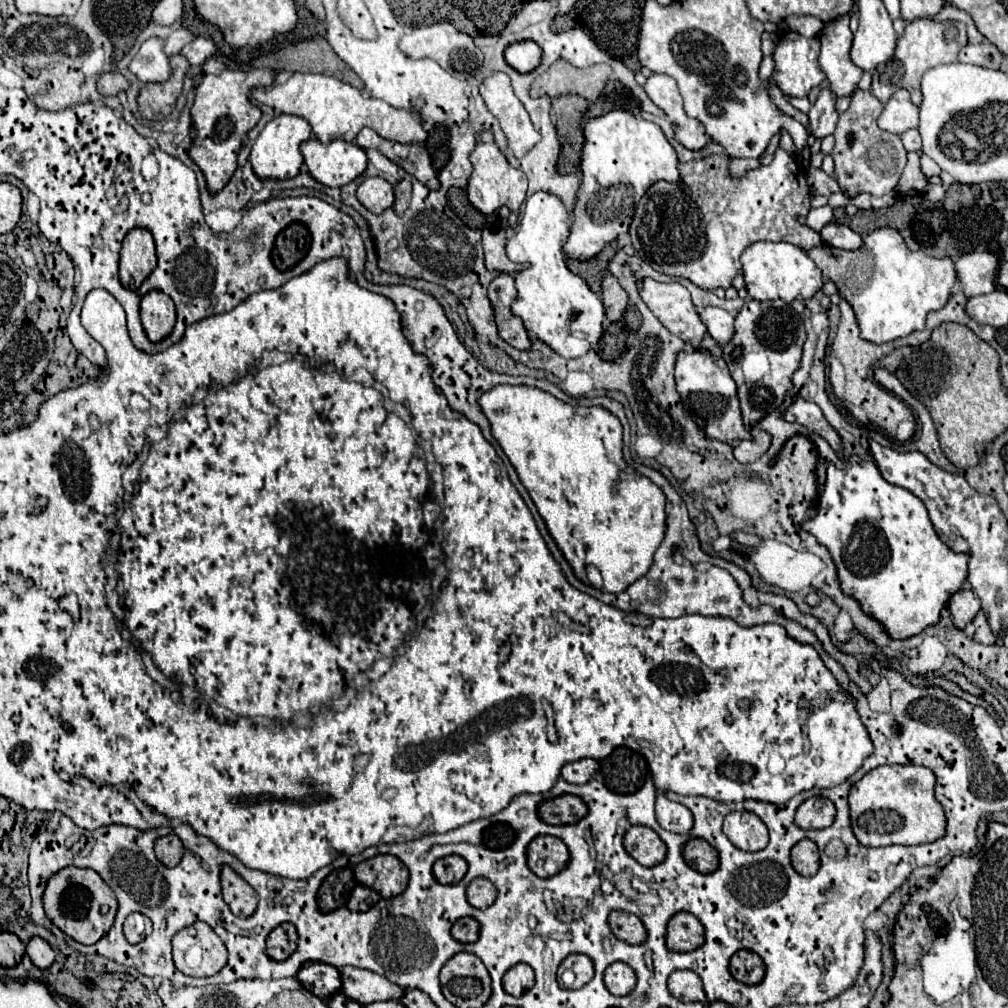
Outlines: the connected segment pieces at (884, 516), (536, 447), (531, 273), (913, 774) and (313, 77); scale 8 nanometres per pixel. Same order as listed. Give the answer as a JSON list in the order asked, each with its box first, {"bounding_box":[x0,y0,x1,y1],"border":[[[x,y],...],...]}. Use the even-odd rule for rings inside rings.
[{"bounding_box":[800,458,968,638],"border":[[[856,458],[856,462],[844,470],[830,464],[818,514],[802,522],[800,528],[814,534],[832,554],[842,592],[856,598],[864,614],[878,620],[892,638],[910,638],[920,634],[926,626],[936,626],[940,610],[948,604],[952,592],[958,592],[966,580],[968,554],[952,552],[934,532],[922,500],[906,488],[886,482],[872,460]]]},{"bounding_box":[480,384,666,592],"border":[[[498,384],[488,390],[480,400],[480,410],[486,414],[492,436],[498,440],[510,464],[516,468],[520,482],[536,504],[546,528],[574,574],[586,582],[584,564],[594,564],[604,578],[606,592],[622,592],[634,580],[644,576],[652,564],[652,556],[664,538],[666,512],[662,490],[644,474],[628,468],[622,458],[622,426],[608,410],[574,408],[560,402],[552,394],[530,386],[504,386]]]},{"bounding_box":[506,192,604,358],"border":[[[536,192],[526,200],[518,232],[506,242],[506,254],[526,268],[516,274],[518,296],[512,302],[512,314],[520,316],[524,328],[538,336],[562,358],[578,358],[598,346],[602,336],[604,306],[586,282],[566,268],[562,246],[570,234],[570,216],[558,196]]]},{"bounding_box":[848,764,944,846],"border":[[[884,764],[880,768],[870,770],[864,774],[850,790],[848,804],[850,804],[850,824],[852,832],[862,846],[890,846],[890,844],[926,844],[934,842],[944,836],[944,812],[942,806],[934,798],[934,782],[936,776],[932,770],[924,766],[910,766],[910,764]],[[886,814],[894,814],[892,818],[884,818]]]},{"bounding_box":[251,70,428,144],"border":[[[284,70],[275,75],[273,86],[254,88],[251,95],[260,104],[266,104],[280,114],[292,114],[308,120],[312,132],[322,144],[328,144],[332,140],[352,142],[364,126],[372,128],[382,138],[396,140],[400,144],[422,144],[426,140],[428,134],[422,128],[422,120],[414,112],[398,110],[382,100],[372,98],[365,84],[364,90],[359,91],[362,94],[350,84],[344,84],[326,74],[300,74]]]}]

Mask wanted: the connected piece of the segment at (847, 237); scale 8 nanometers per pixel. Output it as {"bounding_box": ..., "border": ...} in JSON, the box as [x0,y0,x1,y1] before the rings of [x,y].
{"bounding_box":[820,224,862,250],"border":[[[826,224],[820,230],[820,236],[830,246],[846,248],[846,250],[854,250],[854,248],[858,248],[862,244],[862,236],[860,234],[856,234],[848,226],[840,226],[840,224]]]}

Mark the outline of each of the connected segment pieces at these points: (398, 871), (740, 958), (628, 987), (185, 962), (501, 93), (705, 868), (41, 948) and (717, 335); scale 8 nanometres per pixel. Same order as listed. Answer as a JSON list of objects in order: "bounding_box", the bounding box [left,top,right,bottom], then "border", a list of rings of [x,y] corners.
[{"bounding_box":[354,854,408,898],"border":[[[378,854],[360,862],[354,868],[354,876],[360,884],[376,890],[382,898],[398,896],[408,884],[408,868],[390,854]]]},{"bounding_box":[730,950,764,984],"border":[[[738,950],[730,958],[730,974],[744,984],[758,984],[764,978],[764,964],[758,954],[750,950]]]},{"bounding_box":[604,962,636,996],"border":[[[614,962],[604,970],[604,984],[614,996],[626,996],[636,986],[636,974],[628,964]]]},{"bounding_box":[172,922,228,976],"border":[[[194,922],[174,934],[172,956],[176,968],[188,976],[214,976],[226,966],[228,952],[206,922]]]},{"bounding_box":[480,72,540,156],"border":[[[494,72],[480,82],[480,96],[486,108],[498,118],[510,152],[524,156],[540,140],[540,134],[534,130],[522,102],[514,96],[510,78],[504,72]]]},{"bounding_box":[682,838,718,874],"border":[[[690,838],[684,846],[682,856],[688,866],[692,866],[702,874],[712,872],[718,866],[718,852],[702,838]]]},{"bounding_box":[26,938,54,970],"border":[[[32,938],[28,944],[26,944],[26,954],[30,956],[30,960],[40,968],[40,970],[46,970],[52,966],[54,962],[54,950],[50,948],[50,944],[42,938]]]},{"bounding_box":[698,306,734,344],"border":[[[708,306],[708,308],[702,308],[698,310],[698,316],[700,320],[706,324],[708,328],[708,334],[720,344],[728,344],[732,334],[734,334],[734,316],[730,312],[726,312],[724,308],[714,308],[714,306]]]}]

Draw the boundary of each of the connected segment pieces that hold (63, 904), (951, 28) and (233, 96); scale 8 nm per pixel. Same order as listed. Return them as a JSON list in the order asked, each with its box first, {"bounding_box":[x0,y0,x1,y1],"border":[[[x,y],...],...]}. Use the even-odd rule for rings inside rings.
[{"bounding_box":[44,866,116,944],"border":[[[68,866],[62,868],[60,872],[56,872],[44,890],[44,910],[46,916],[62,930],[66,932],[70,938],[74,938],[80,944],[94,944],[98,942],[114,924],[114,916],[116,916],[116,896],[110,890],[110,886],[94,872],[88,868],[76,868],[76,866]],[[100,906],[108,906],[108,914],[100,914]]]},{"bounding_box":[872,18,966,104],"border":[[[920,18],[920,20],[908,22],[904,34],[898,38],[892,62],[880,64],[874,70],[872,94],[880,102],[886,102],[892,96],[892,92],[896,92],[898,88],[904,88],[912,94],[914,104],[920,104],[920,100],[922,100],[922,94],[920,94],[922,74],[932,66],[954,62],[958,58],[958,52],[962,46],[966,46],[966,26],[962,22],[956,22],[956,20],[936,22],[932,18]]]},{"bounding_box":[188,70,260,194],"border":[[[224,70],[218,76],[206,74],[202,78],[200,86],[196,88],[196,98],[190,108],[196,138],[194,138],[194,146],[190,148],[188,154],[200,166],[200,170],[206,178],[208,192],[212,192],[212,194],[220,192],[232,178],[232,174],[236,170],[236,156],[242,148],[242,138],[260,120],[260,108],[250,104],[250,100],[248,100],[250,86],[246,84],[244,78],[246,78],[244,72],[234,72],[234,70]]]}]

